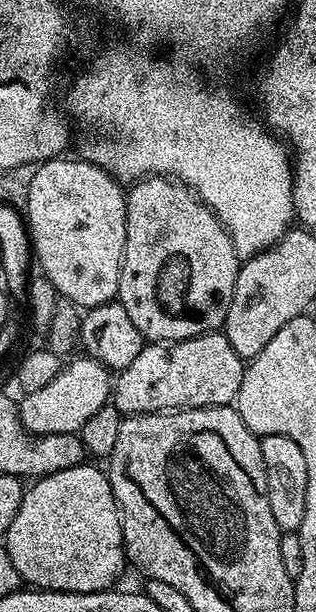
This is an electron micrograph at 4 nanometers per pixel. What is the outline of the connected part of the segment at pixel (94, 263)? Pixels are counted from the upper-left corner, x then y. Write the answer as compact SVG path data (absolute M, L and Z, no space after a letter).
M54 157L46 163L36 164L34 171L37 172L30 177L29 188L25 191L23 218L28 226L36 266L41 266L38 267L40 274L47 276L55 285L60 298L70 299L76 307L88 309L117 299L127 237L126 192L108 171L89 162L88 158L65 158Z

